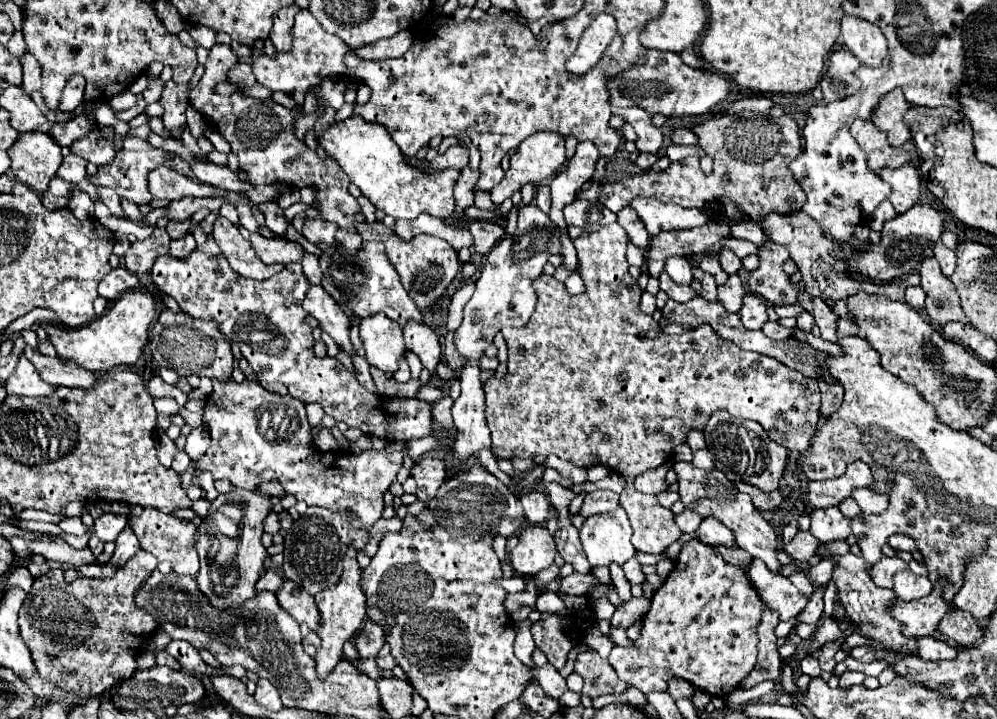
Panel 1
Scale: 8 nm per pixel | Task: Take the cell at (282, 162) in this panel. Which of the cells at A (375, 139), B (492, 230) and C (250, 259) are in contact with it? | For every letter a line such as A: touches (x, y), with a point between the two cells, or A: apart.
A: touches (341, 168)
B: apart
C: apart

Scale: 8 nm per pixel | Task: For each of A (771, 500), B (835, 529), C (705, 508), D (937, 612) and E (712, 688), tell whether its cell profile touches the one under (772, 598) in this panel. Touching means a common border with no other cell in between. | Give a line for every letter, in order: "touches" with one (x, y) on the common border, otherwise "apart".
A: apart
B: apart
C: touches (766, 564)
D: apart
E: touches (754, 588)

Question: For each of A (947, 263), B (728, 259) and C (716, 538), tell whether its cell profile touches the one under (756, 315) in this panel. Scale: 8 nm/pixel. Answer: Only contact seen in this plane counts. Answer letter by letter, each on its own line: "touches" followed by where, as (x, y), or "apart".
A: apart
B: apart
C: apart

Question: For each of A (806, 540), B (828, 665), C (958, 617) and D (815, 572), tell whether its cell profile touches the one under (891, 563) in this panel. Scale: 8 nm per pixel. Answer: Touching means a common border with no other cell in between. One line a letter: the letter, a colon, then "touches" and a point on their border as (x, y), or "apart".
A: apart
B: apart
C: apart
D: apart

